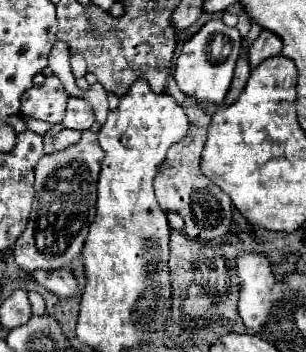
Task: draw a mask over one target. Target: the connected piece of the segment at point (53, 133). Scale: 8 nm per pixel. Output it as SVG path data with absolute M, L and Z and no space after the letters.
M53 125L45 135L43 135L43 143L45 143L45 153L57 153L61 149L67 149L69 145L77 143L81 139L81 131L75 129L65 129L63 125Z

